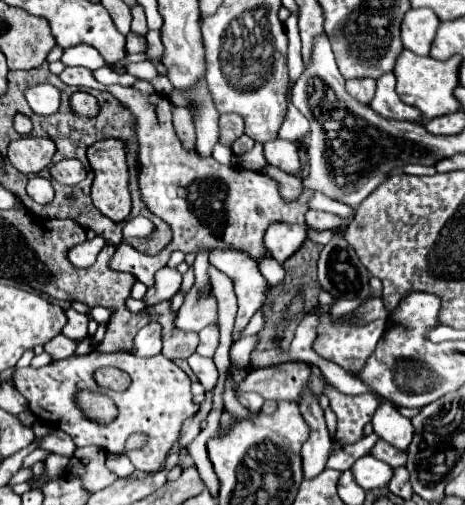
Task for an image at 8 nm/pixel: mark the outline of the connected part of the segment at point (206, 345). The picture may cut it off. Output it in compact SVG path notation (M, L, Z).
M211 323L205 329L199 331L199 345L197 345L197 353L203 357L213 357L215 349L219 343L219 323Z

